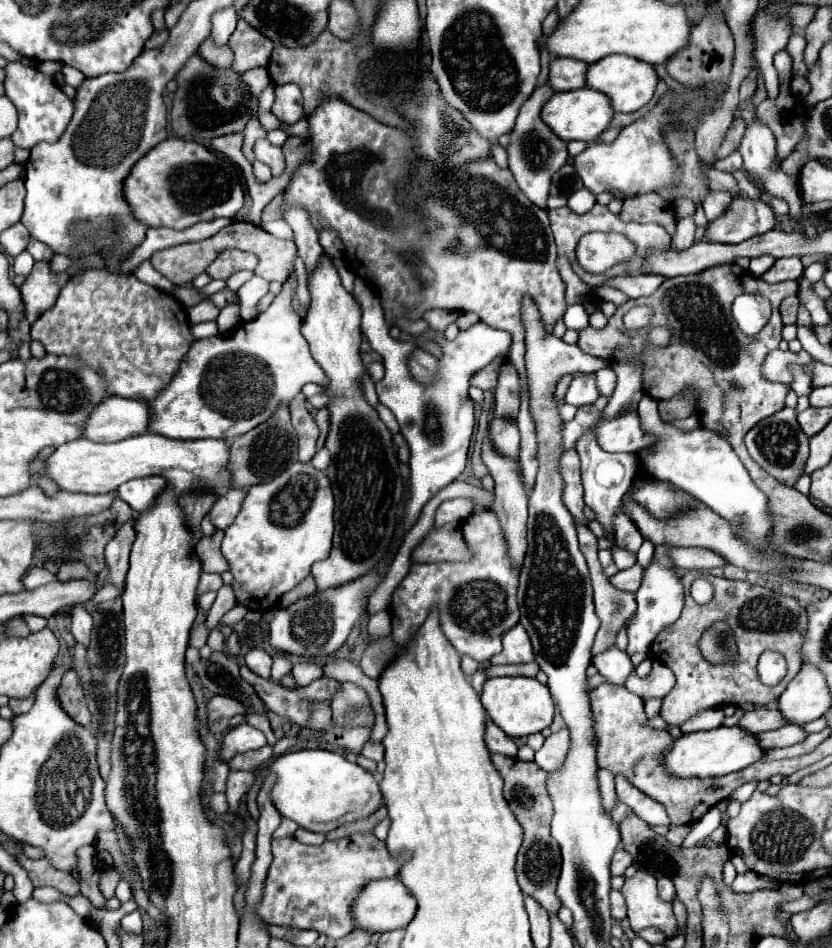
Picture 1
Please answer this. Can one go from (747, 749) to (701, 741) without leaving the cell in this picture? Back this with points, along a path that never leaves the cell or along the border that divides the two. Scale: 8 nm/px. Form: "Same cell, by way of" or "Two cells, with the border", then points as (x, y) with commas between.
Same cell, by way of (724, 741)

